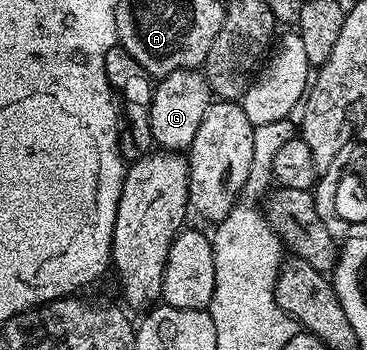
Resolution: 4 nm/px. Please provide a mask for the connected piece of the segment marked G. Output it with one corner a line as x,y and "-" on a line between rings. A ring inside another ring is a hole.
184,68
160,77
156,81
151,102
149,125
154,145
166,152
184,153
192,146
192,139
199,131
199,124
215,97
201,70

